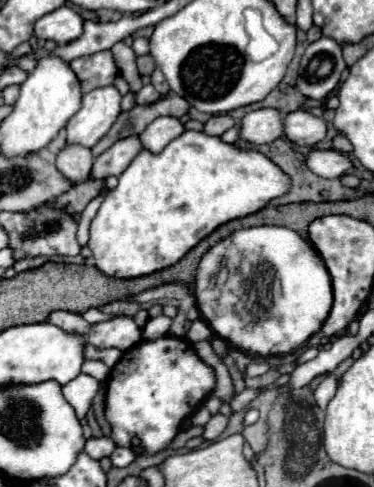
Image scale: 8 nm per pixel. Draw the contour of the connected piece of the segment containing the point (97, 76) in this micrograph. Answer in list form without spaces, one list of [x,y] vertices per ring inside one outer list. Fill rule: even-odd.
[[[110,50],[76,58],[70,62],[70,66],[82,82],[82,92],[90,92],[100,86],[110,86],[118,74]]]

